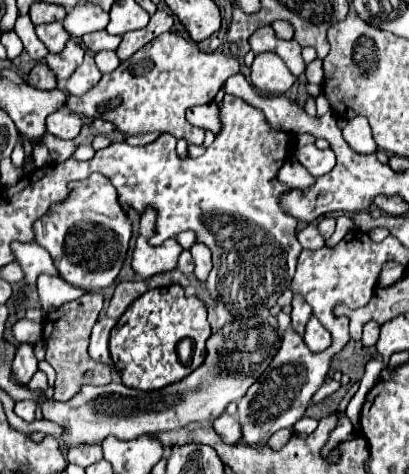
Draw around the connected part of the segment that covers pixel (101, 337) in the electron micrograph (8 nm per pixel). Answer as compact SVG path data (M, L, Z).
M102 317L94 329L92 329L92 337L90 337L90 355L96 361L102 363L110 363L110 353L108 353L108 339L110 339L110 331L112 327L118 323L118 319L112 317Z

